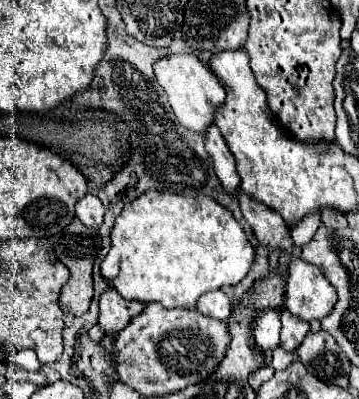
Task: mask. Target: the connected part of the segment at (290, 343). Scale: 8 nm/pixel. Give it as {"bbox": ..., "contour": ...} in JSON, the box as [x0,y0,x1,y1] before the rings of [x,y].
{"bbox":[279,310,309,350],"contour":[[[283,310],[279,314],[279,318],[281,318],[281,324],[283,324],[283,328],[281,328],[281,346],[285,350],[295,350],[301,344],[303,336],[309,332],[309,324],[305,320],[301,320],[299,316],[291,314],[289,310]]]}

